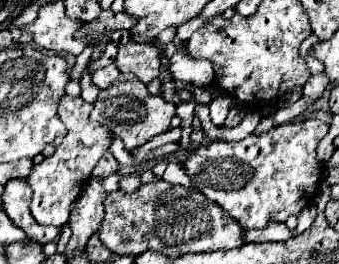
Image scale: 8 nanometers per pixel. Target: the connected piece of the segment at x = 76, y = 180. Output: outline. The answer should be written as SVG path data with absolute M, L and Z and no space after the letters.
M62 97L60 99L58 115L60 115L62 123L66 125L68 133L62 139L60 147L56 147L54 155L44 157L44 161L32 169L32 175L28 175L28 183L34 191L30 211L32 211L32 217L40 225L62 227L68 221L70 205L80 195L82 185L88 181L92 169L96 167L96 163L102 159L104 151L112 143L112 131L100 123L90 121L92 107L94 105L86 103L82 97Z

